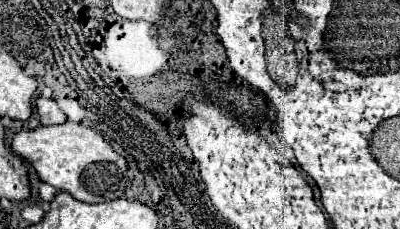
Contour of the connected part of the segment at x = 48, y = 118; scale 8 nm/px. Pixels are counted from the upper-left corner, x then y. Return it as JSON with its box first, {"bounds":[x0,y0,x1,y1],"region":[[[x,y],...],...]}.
{"bounds":[36,97,66,125],"region":[[[38,97],[36,99],[36,113],[38,113],[40,125],[58,125],[58,123],[66,121],[66,115],[60,111],[60,107],[56,105],[54,99]]]}

